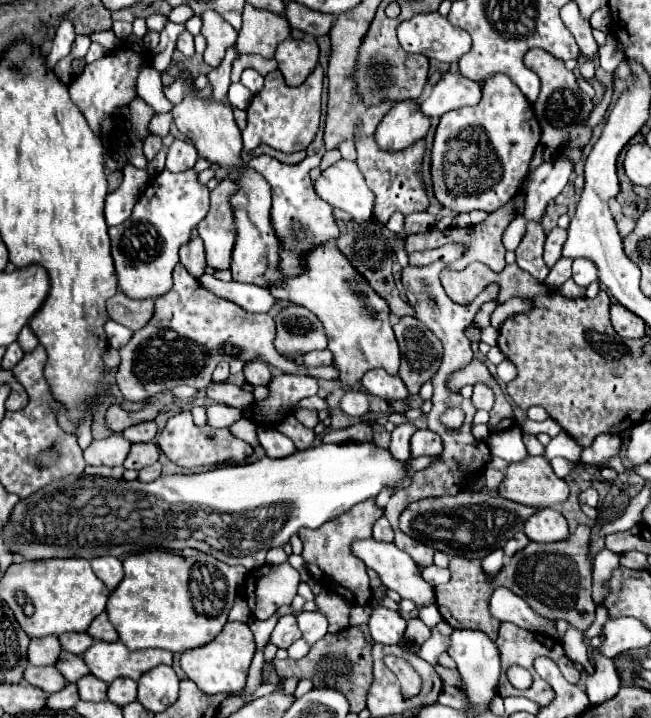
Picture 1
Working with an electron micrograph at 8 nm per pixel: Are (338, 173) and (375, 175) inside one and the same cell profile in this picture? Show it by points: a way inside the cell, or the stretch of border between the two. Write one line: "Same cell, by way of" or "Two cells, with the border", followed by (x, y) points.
Two cells, with the border (356, 162), (360, 171), (364, 174), (364, 179), (370, 191), (374, 193), (375, 203), (372, 209), (372, 219)

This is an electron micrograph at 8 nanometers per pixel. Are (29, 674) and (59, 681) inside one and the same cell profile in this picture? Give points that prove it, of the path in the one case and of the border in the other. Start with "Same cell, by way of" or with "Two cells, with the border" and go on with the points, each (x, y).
Same cell, by way of (43, 681)

